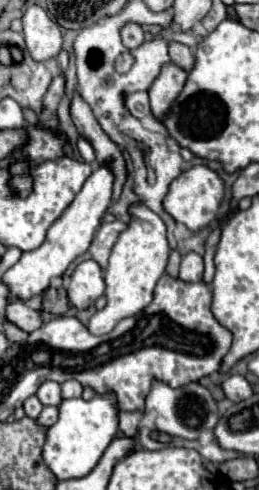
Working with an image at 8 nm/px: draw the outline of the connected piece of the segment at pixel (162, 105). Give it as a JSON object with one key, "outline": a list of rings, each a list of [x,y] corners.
{"outline":[[[168,62],[160,70],[160,76],[156,76],[156,80],[152,82],[152,88],[148,90],[148,94],[150,94],[152,112],[158,120],[162,120],[162,116],[170,110],[174,98],[182,92],[186,76],[188,72],[184,72],[184,68]]]}

